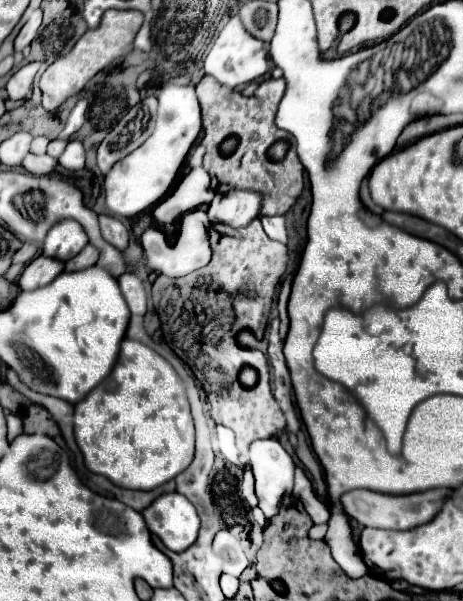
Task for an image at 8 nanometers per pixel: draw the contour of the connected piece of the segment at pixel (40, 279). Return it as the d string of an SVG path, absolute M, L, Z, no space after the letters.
M44 254L36 256L32 262L26 264L18 286L22 290L34 290L40 286L46 286L48 282L52 282L52 278L56 278L60 272L64 270L64 262L56 260L56 258L48 258Z

